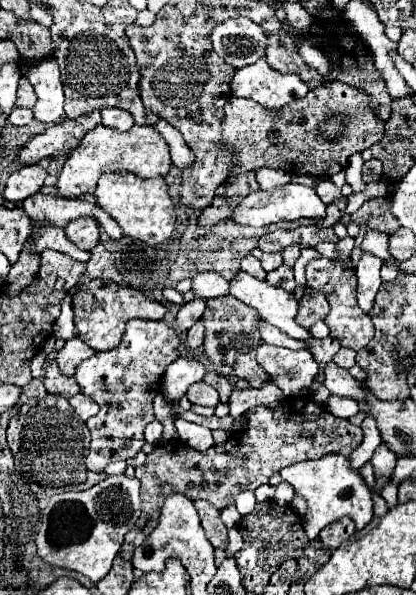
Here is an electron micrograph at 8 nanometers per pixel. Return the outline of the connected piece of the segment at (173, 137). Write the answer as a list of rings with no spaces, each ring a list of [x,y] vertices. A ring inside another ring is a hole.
[[[160,119],[156,125],[152,125],[154,129],[158,129],[158,133],[166,139],[168,143],[168,149],[170,149],[170,155],[172,155],[172,163],[178,167],[178,169],[184,169],[186,165],[190,165],[194,161],[194,155],[192,151],[188,149],[188,145],[184,143],[182,135],[178,129],[174,129],[166,119]]]

